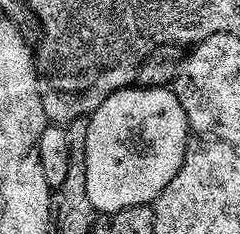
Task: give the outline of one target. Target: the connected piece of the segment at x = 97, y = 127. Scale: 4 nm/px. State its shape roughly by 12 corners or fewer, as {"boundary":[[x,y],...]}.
{"boundary":[[128,87],[91,114],[96,214],[151,205],[185,159],[174,88]]}

